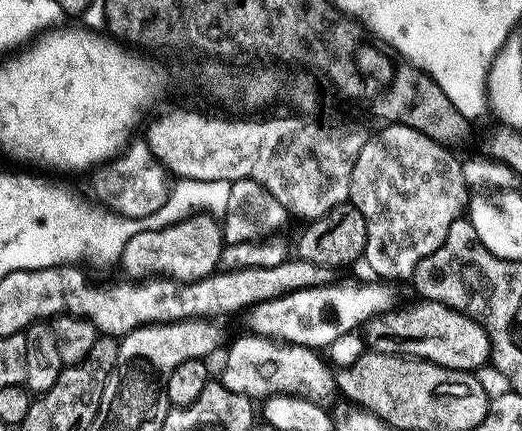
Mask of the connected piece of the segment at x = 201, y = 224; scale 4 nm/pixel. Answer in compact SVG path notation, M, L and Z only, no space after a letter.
M191 213L167 227L136 233L124 245L120 264L130 277L169 277L179 281L202 279L219 270L223 246L221 222L210 213Z

